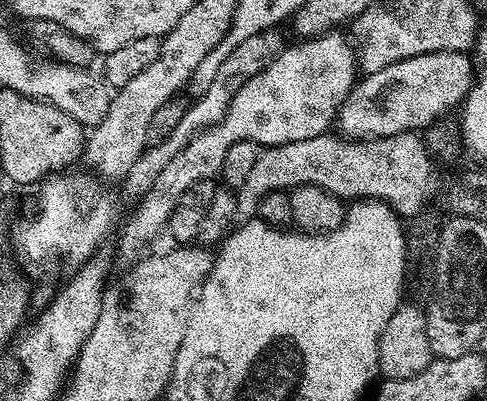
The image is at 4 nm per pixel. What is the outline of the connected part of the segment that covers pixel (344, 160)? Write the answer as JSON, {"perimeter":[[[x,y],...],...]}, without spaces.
{"perimeter":[[[330,132],[313,139],[297,139],[297,143],[268,145],[262,150],[257,164],[245,175],[241,190],[251,203],[275,190],[290,191],[299,185],[316,185],[334,197],[351,203],[356,199],[385,201],[400,218],[418,217],[435,197],[439,185],[435,182],[436,162],[425,151],[425,143],[418,132],[344,139]]]}

